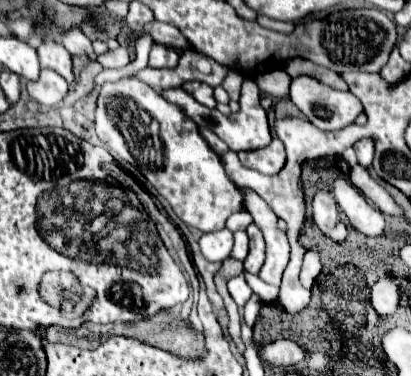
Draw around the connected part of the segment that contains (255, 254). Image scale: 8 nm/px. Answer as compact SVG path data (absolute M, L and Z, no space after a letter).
M250 224L246 228L246 234L250 238L250 252L248 256L244 258L244 270L246 272L260 272L262 264L264 264L264 238L262 238L262 232L256 224Z

